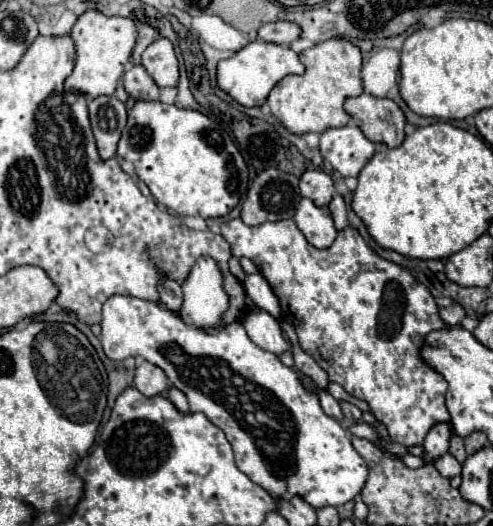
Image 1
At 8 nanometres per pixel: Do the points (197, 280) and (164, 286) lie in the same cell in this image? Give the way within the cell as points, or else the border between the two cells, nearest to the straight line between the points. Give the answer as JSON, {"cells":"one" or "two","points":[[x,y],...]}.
{"cells":"two","points":[[180,316],[180,311],[184,302],[182,286]]}

